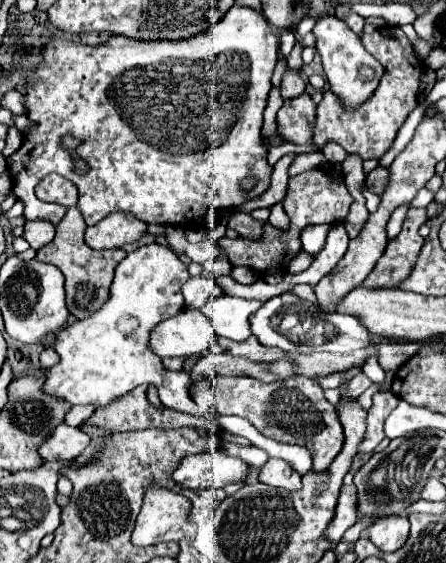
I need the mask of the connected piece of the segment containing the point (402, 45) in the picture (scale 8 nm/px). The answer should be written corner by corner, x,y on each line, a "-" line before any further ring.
397,27
377,29
371,35
361,37
363,47
385,67
385,75
369,103
359,107
357,111
345,111
341,101
331,93
325,91
321,103
317,105
315,127
313,127
313,145
323,149
329,141
341,145
349,155
359,155
365,159
381,159
393,145
399,127
405,123
407,115
417,107
419,97
419,77
425,69
423,61
413,53
413,47
405,33

